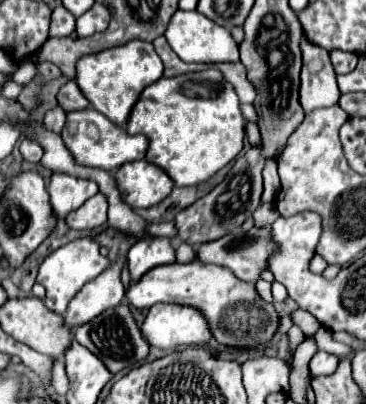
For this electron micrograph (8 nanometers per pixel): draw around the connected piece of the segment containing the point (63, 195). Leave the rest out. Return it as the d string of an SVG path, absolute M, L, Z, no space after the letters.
M52 173L50 185L50 205L54 209L56 219L64 219L70 211L78 209L98 193L98 185L90 179L78 179L66 173Z

